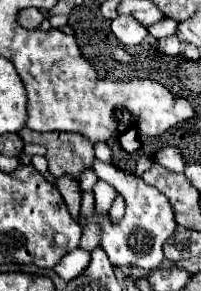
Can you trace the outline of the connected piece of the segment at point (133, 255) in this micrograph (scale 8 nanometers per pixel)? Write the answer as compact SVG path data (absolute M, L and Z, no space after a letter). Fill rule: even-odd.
M126 177L128 181L124 183L126 187L122 189L124 201L126 201L126 213L118 223L112 223L110 215L100 215L98 211L94 211L86 223L82 225L82 239L80 239L80 249L92 253L96 247L100 247L110 263L114 267L128 267L128 265L136 265L140 269L152 271L158 269L164 253L162 253L162 245L164 241L174 233L176 221L174 221L174 213L170 209L170 203L166 201L166 197L156 189L146 185L140 177L138 183L130 181L130 177Z

